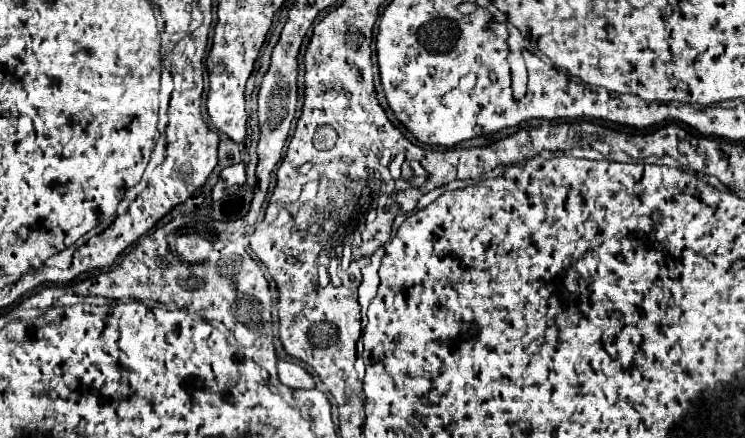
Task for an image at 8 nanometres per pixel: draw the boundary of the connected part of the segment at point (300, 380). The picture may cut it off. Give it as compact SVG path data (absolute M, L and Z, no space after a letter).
M278 361L278 377L290 389L312 389L314 387L312 375L304 367L290 363L290 361Z

